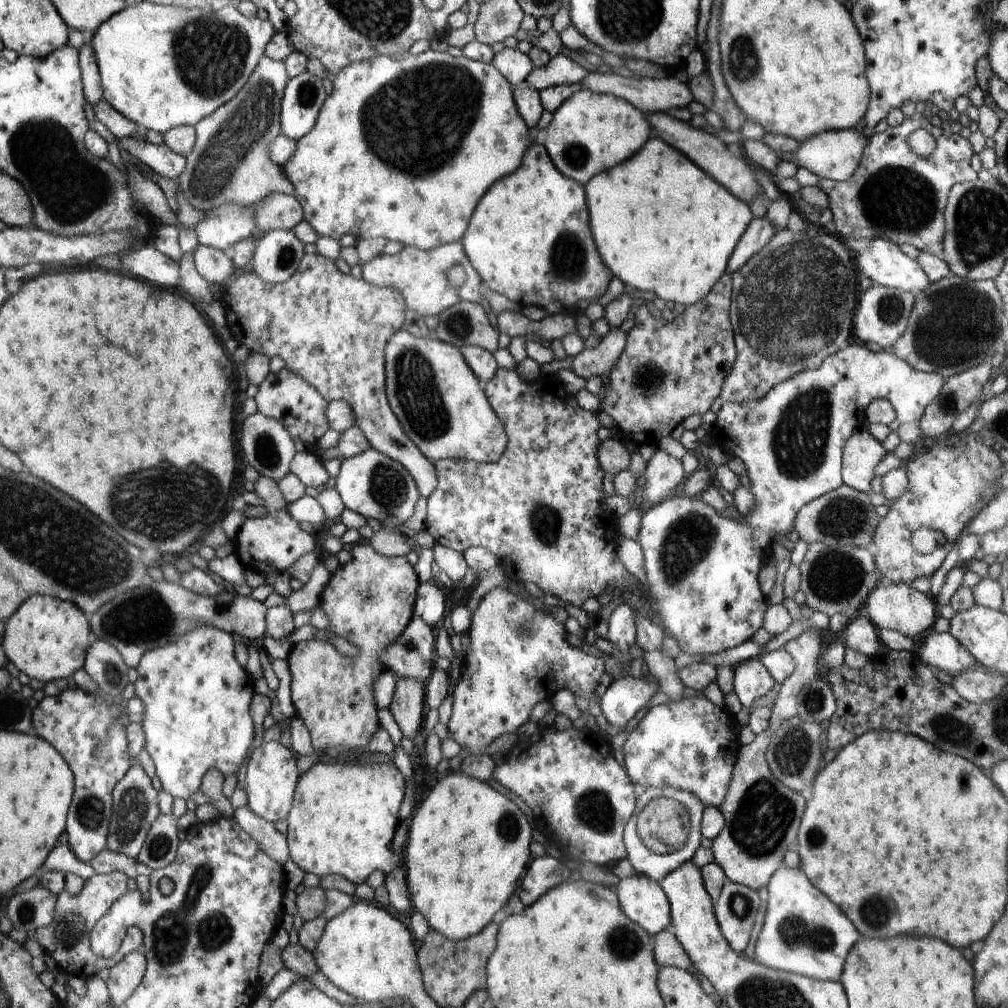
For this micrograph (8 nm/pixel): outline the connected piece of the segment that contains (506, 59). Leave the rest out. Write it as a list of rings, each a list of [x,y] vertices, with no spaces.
[[[506,47],[493,56],[491,65],[508,80],[511,85],[526,82],[527,76],[535,67],[527,54],[517,48]]]

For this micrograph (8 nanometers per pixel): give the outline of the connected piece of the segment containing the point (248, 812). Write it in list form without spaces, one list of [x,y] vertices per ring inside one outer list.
[[[248,805],[234,810],[233,817],[272,860],[284,866],[289,859],[287,838],[274,824],[258,816]]]

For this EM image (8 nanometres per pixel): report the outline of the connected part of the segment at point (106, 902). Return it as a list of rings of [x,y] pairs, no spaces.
[[[94,873],[84,881],[84,886],[78,894],[66,890],[57,894],[54,918],[45,927],[37,928],[33,938],[42,946],[45,953],[56,960],[60,971],[86,980],[90,976],[96,976],[104,968],[112,968],[127,954],[142,951],[143,934],[138,927],[128,927],[124,938],[111,957],[100,958],[91,949],[89,936],[92,928],[110,910],[115,900],[127,893],[126,886],[128,886],[128,877],[124,873]]]

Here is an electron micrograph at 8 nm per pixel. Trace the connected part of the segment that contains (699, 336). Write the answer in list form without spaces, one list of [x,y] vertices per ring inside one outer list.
[[[726,271],[704,300],[679,309],[679,314],[676,313],[674,320],[670,321],[655,318],[648,311],[646,304],[636,305],[633,311],[633,329],[627,334],[624,350],[608,374],[610,388],[601,409],[614,419],[616,428],[620,430],[624,440],[638,445],[654,445],[663,436],[671,434],[687,416],[702,416],[708,412],[712,402],[721,396],[724,381],[737,359],[735,336],[729,319],[732,285],[731,274]]]

